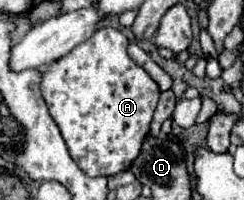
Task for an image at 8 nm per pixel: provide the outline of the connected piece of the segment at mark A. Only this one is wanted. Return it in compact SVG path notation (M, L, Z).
M99 28L63 58L49 64L39 90L61 130L71 158L87 176L113 176L131 166L149 134L159 88L127 54L129 40L115 28Z

